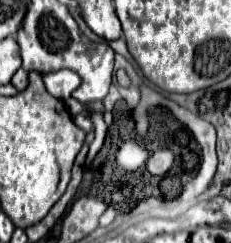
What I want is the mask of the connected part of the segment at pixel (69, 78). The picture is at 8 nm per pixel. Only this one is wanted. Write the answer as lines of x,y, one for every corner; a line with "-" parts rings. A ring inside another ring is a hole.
61,69
61,71
55,71
55,73
49,73
49,75
43,75
43,81
45,81
45,87
47,91
61,99
61,101
67,101
71,97
71,93
79,87
81,79
77,73
73,71
67,71
67,69

